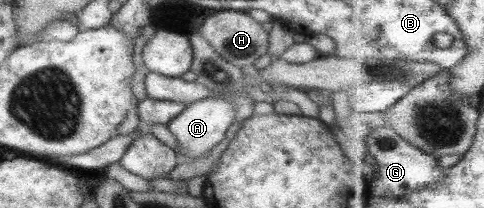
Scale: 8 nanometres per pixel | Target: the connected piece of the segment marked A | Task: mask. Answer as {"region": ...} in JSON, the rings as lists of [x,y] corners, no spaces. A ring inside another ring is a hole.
{"region":[[[204,98],[188,103],[176,117],[172,118],[166,128],[176,140],[175,153],[178,155],[178,164],[190,162],[193,158],[206,155],[225,137],[224,134],[236,117],[236,106],[228,100]]]}

